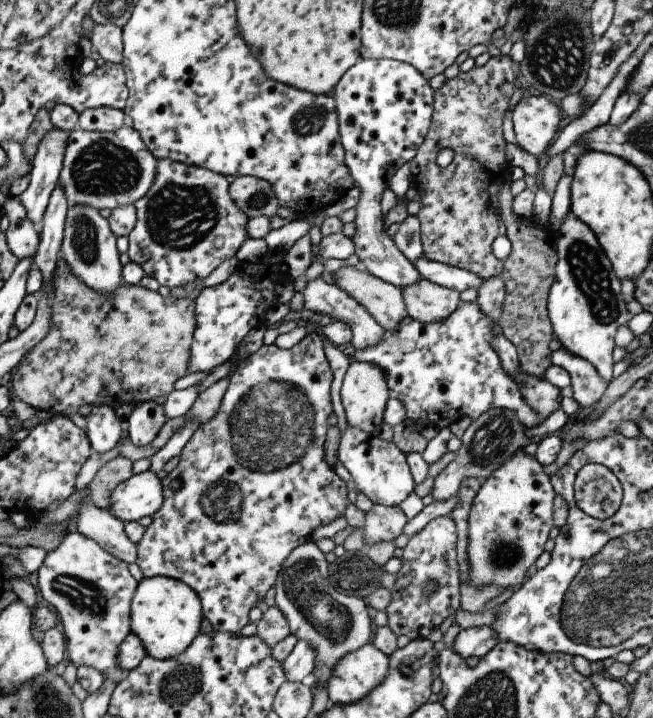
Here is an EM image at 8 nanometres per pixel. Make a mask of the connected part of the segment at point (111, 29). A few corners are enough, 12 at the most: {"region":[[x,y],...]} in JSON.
{"region":[[95,25],[89,39],[105,62],[123,59],[122,29]]}

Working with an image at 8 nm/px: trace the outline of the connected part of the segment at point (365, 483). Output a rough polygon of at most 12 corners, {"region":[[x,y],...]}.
{"region":[[350,427],[339,460],[373,503],[414,492],[406,455]]}

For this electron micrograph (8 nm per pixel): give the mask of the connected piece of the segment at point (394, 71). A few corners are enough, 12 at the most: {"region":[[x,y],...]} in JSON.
{"region":[[359,59],[334,87],[361,190],[360,267],[421,279],[380,200],[428,134],[435,90],[395,59]]}

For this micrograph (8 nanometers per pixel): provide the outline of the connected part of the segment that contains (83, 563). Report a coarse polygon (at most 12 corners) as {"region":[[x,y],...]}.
{"region":[[71,529],[36,574],[69,660],[117,684],[138,584]]}

